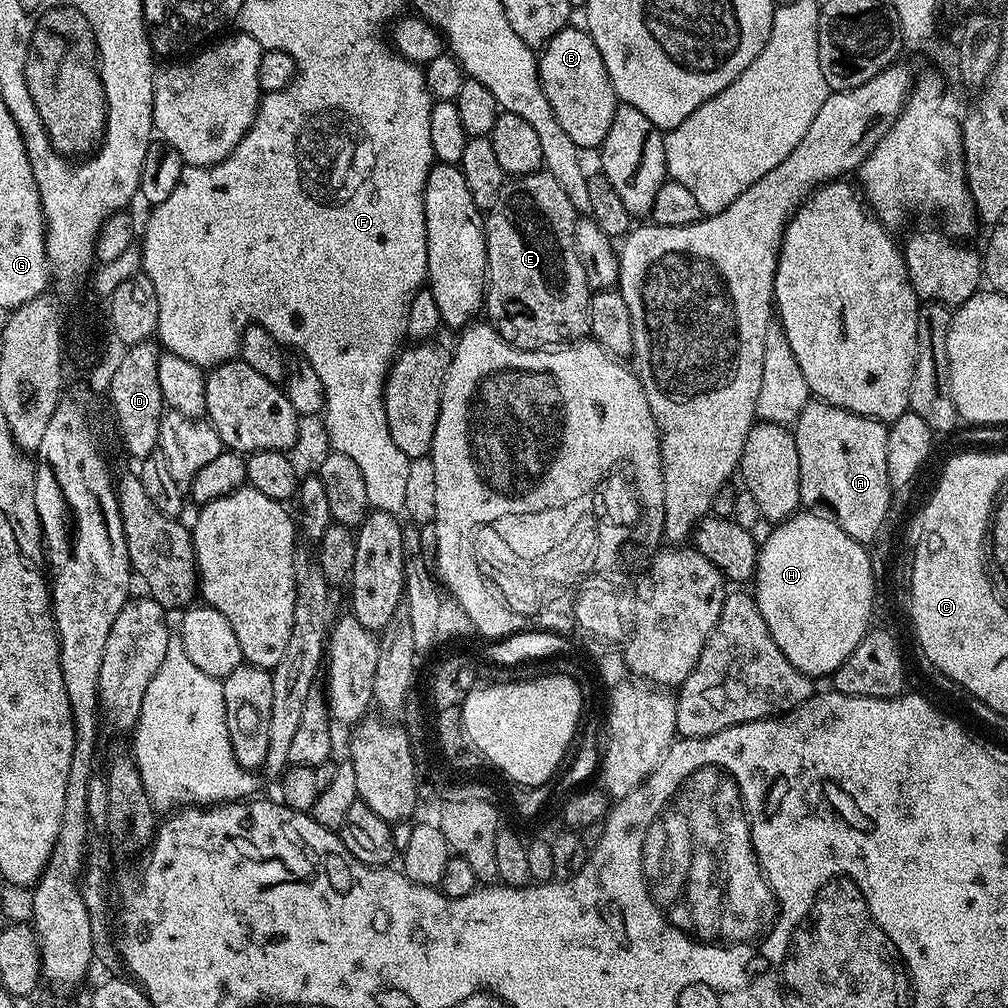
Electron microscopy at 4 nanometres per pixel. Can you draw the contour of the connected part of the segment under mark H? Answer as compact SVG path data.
M811 510L797 511L795 516L779 521L776 528L759 545L756 553L754 595L758 610L766 621L770 638L778 642L778 650L786 654L790 666L813 678L831 677L833 672L854 654L854 646L870 630L871 604L875 597L869 549L858 543L829 516Z

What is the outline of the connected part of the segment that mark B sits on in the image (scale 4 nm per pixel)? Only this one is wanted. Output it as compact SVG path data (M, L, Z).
M566 27L548 40L538 59L542 90L559 126L578 148L599 149L610 130L610 122L614 122L618 101L610 74L606 74L606 62L602 62L602 54L594 46L594 38L583 27Z

